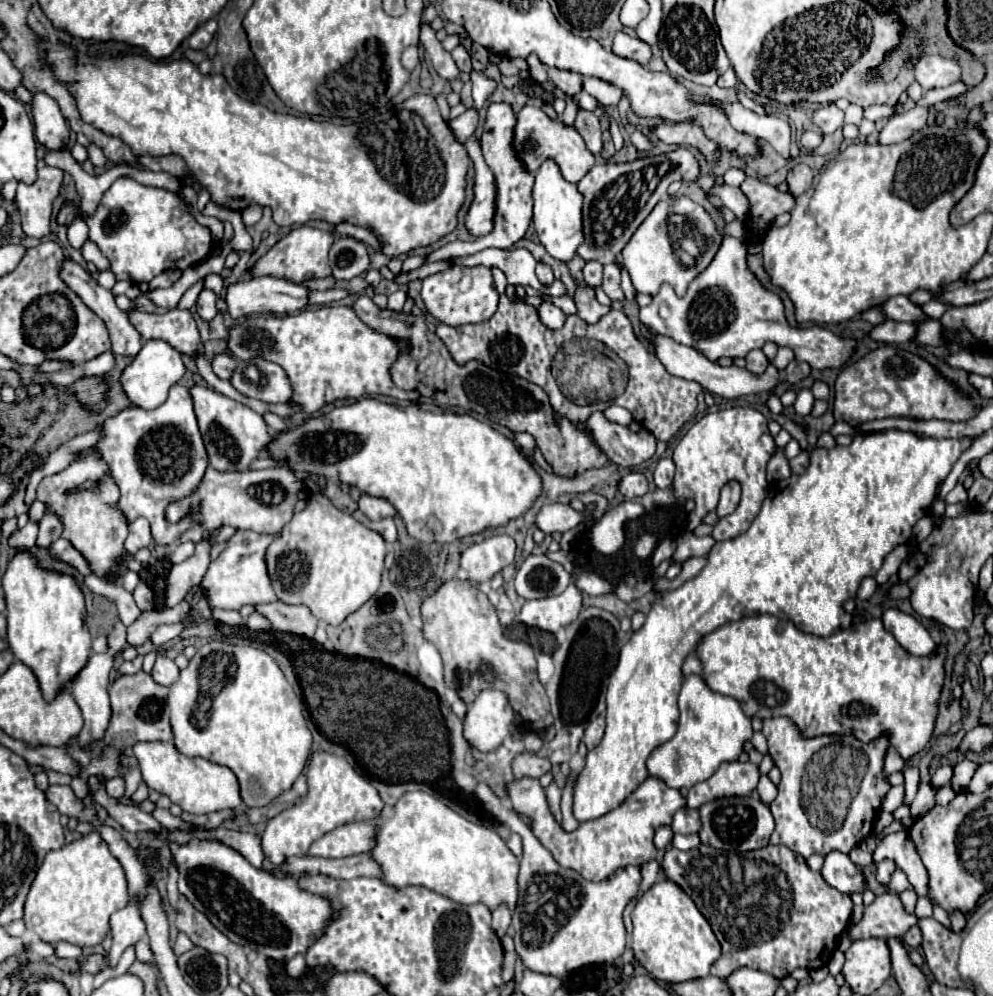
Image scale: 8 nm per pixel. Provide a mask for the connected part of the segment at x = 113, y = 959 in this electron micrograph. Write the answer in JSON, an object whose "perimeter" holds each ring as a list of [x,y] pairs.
{"perimeter":[[[130,899],[124,909],[116,911],[110,917],[110,935],[112,935],[112,947],[108,951],[108,961],[110,967],[114,967],[122,951],[146,935],[146,923],[142,921],[140,903],[136,899]]]}

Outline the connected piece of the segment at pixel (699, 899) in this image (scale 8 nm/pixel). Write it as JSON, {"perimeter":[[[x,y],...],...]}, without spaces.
{"perimeter":[[[700,845],[690,851],[670,849],[664,855],[662,869],[666,877],[696,903],[700,913],[710,923],[716,939],[720,941],[722,955],[712,965],[712,975],[722,979],[740,967],[768,971],[770,975],[776,975],[776,979],[788,977],[796,967],[804,967],[808,971],[820,969],[828,965],[850,921],[850,895],[830,887],[818,871],[810,871],[806,861],[784,845],[766,845],[742,855],[734,851],[720,851],[710,845]]]}

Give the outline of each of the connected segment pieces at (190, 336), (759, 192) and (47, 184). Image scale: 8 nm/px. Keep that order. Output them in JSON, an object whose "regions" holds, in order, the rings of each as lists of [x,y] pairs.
{"regions":[[[[176,308],[164,315],[156,315],[156,313],[144,313],[134,309],[130,313],[130,319],[144,341],[164,339],[174,349],[188,355],[192,361],[198,355],[204,355],[204,345],[190,311]]],[[[746,177],[742,191],[750,199],[750,241],[762,239],[778,213],[794,209],[796,199],[790,193],[780,193],[756,177]]],[[[46,165],[38,171],[38,179],[34,185],[18,185],[16,205],[20,211],[22,229],[28,237],[42,239],[50,233],[52,203],[58,197],[62,173],[62,169]]]]}

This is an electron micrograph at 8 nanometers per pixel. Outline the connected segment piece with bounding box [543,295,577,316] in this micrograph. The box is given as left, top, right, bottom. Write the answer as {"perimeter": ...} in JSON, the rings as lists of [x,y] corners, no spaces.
{"perimeter":[[[543,295],[543,299],[554,303],[554,305],[556,305],[558,308],[562,309],[562,311],[567,316],[577,313],[575,303],[573,302],[572,299],[570,299],[567,296],[562,296],[562,298],[554,298],[549,295]]]}

